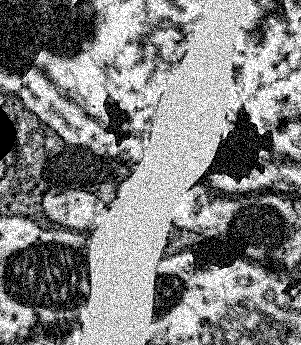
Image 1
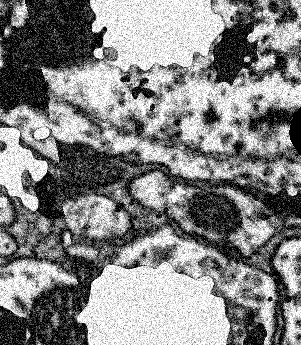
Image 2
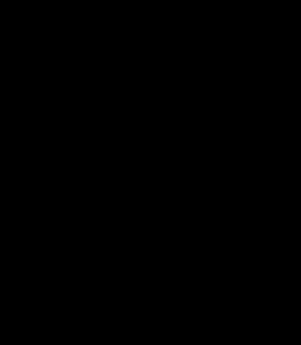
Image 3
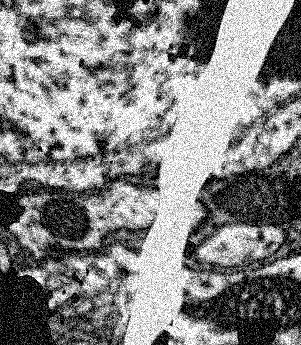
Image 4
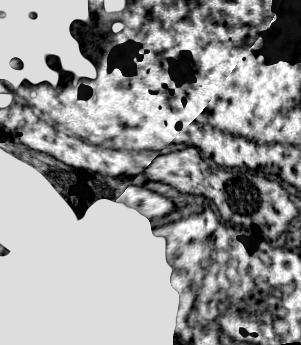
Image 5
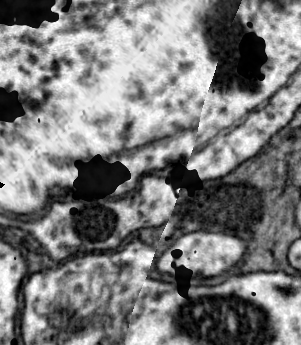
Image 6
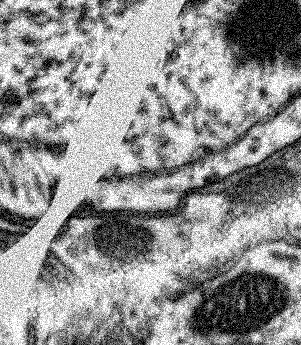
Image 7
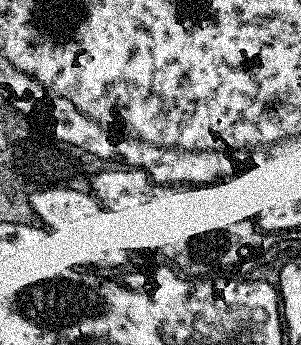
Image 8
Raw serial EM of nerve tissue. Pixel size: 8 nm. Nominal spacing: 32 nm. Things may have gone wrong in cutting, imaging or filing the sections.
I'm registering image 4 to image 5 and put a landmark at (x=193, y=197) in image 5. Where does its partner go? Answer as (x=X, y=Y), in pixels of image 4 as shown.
(x=135, y=234)

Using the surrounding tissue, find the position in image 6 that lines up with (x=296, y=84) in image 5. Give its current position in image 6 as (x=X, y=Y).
(x=51, y=93)

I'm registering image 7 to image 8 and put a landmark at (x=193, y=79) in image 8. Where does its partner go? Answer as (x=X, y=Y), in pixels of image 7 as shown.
(x=98, y=73)

